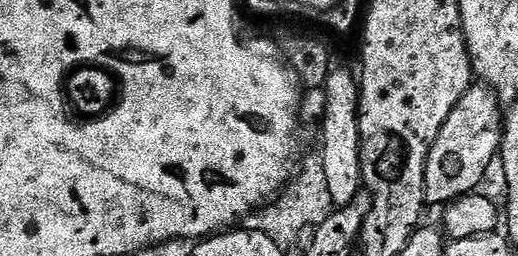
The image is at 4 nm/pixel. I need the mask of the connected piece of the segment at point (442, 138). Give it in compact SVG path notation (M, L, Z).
M474 84L464 93L462 100L454 104L454 112L446 116L434 148L426 160L426 192L424 201L429 207L443 208L464 194L481 189L480 181L494 166L500 152L502 133L502 103L488 86Z

